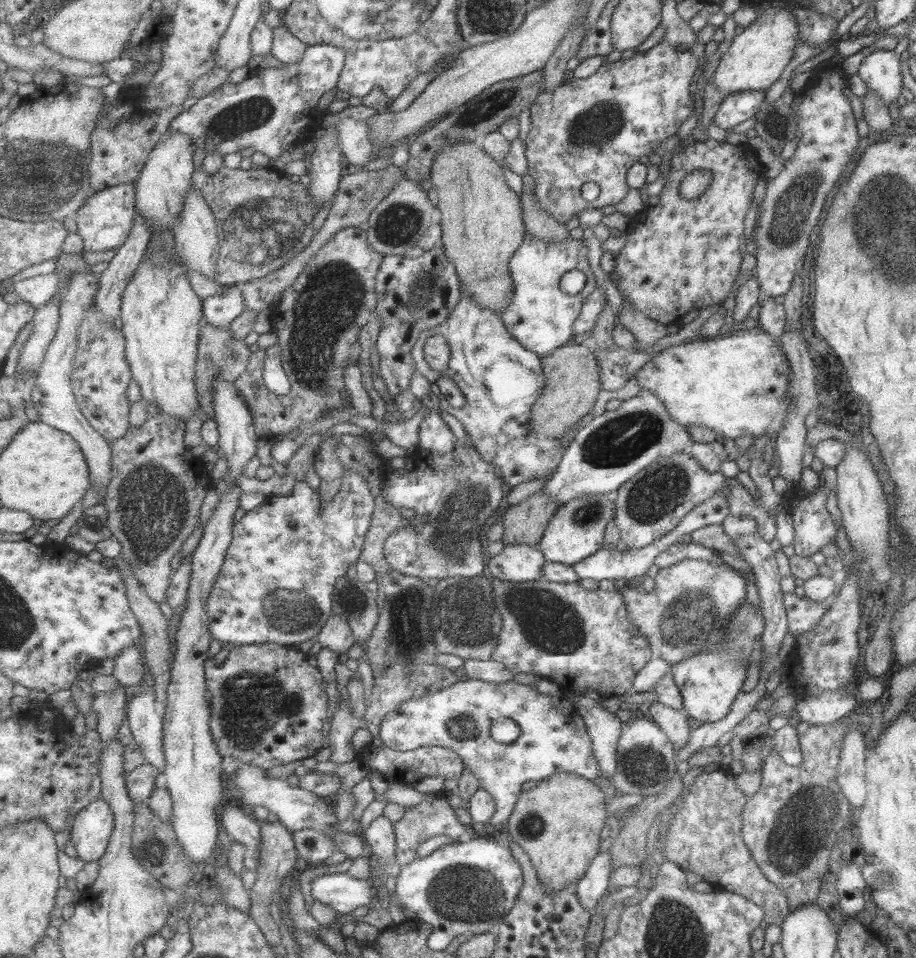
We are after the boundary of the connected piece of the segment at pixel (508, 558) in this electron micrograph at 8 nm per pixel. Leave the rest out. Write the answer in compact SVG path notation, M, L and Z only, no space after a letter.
M541 545L507 546L501 554L490 560L488 574L505 581L539 581L545 579L545 567L548 562L547 554Z

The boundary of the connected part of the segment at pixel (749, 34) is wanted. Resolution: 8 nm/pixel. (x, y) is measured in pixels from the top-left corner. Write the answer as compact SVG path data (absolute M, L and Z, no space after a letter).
M782 7L769 16L758 16L748 28L738 32L720 59L713 76L714 86L725 98L734 92L768 90L790 63L799 41L798 23L789 7Z

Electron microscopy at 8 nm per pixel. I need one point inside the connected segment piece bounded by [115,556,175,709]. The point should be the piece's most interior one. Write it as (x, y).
(160, 649)

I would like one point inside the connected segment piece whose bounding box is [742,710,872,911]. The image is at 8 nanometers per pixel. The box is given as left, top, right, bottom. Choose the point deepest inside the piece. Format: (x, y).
(791, 823)

